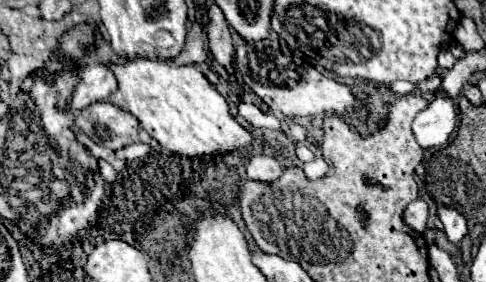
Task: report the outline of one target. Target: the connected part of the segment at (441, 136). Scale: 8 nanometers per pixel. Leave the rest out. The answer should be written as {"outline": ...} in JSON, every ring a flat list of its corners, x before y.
{"outline":[[436,95,434,101,416,115,412,123,412,133,422,149,430,149,446,145,454,127,456,127,456,113,452,99]]}

